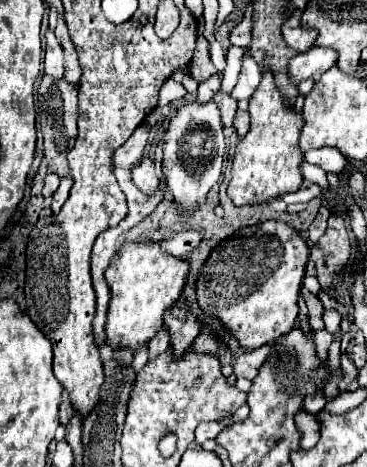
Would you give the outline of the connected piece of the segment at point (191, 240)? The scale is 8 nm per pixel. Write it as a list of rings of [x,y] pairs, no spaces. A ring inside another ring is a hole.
[[[185,230],[181,234],[175,234],[171,240],[163,242],[163,246],[175,256],[185,256],[185,254],[191,254],[197,248],[197,244],[201,244],[203,238],[205,234],[201,230]]]

